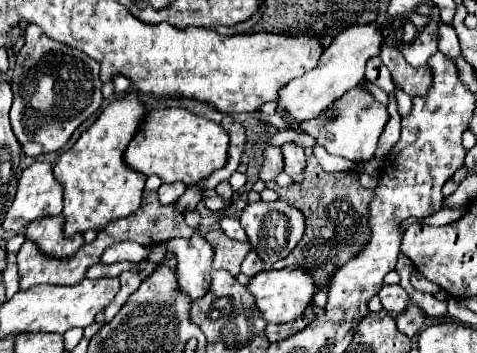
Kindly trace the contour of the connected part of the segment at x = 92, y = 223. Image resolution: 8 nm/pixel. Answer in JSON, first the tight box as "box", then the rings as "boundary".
{"box":[54,95,146,237],"boundary":[[[136,95],[112,101],[80,139],[54,163],[54,175],[64,187],[64,235],[72,237],[88,229],[102,231],[110,221],[134,213],[142,203],[146,177],[124,167],[122,153],[142,123],[146,109]]]}

